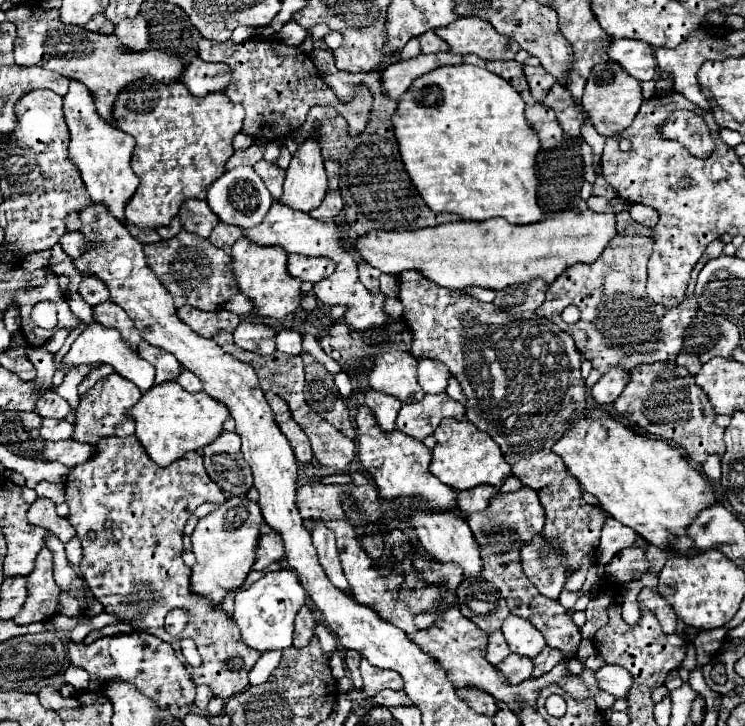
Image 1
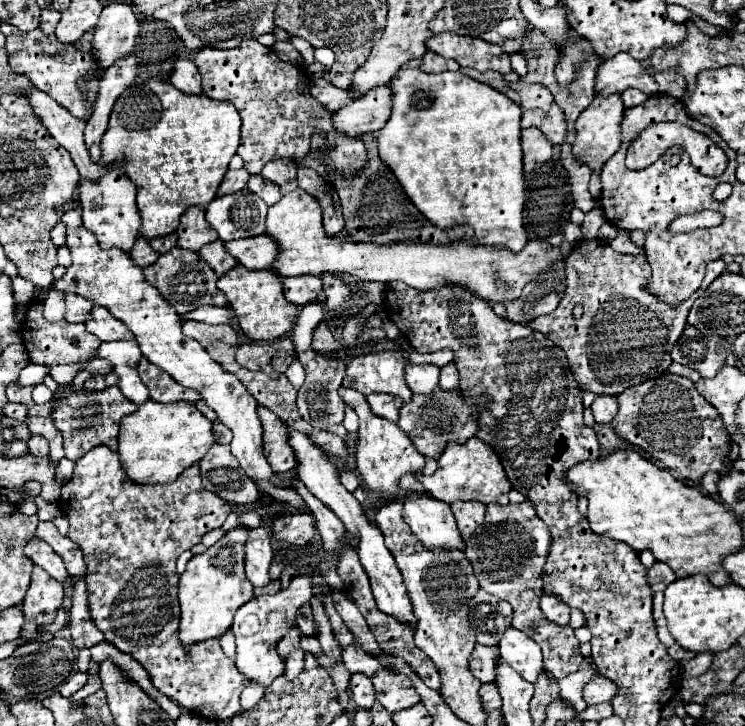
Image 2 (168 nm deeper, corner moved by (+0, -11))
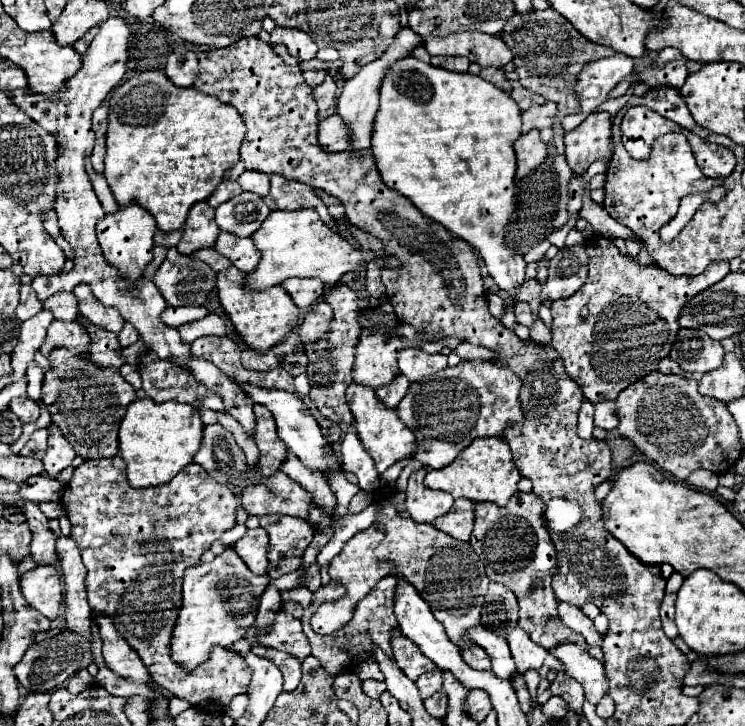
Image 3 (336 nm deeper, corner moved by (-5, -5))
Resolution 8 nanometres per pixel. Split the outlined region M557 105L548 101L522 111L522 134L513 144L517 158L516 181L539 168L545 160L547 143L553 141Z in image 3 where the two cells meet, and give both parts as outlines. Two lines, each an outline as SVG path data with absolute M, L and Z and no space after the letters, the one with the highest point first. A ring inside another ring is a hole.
M551 101L530 106L528 110L522 111L522 133L537 129L545 143L552 143L553 125L557 114L557 105Z
M537 129L522 133L513 144L513 148L517 158L516 181L539 168L539 164L548 156L547 143L541 139Z

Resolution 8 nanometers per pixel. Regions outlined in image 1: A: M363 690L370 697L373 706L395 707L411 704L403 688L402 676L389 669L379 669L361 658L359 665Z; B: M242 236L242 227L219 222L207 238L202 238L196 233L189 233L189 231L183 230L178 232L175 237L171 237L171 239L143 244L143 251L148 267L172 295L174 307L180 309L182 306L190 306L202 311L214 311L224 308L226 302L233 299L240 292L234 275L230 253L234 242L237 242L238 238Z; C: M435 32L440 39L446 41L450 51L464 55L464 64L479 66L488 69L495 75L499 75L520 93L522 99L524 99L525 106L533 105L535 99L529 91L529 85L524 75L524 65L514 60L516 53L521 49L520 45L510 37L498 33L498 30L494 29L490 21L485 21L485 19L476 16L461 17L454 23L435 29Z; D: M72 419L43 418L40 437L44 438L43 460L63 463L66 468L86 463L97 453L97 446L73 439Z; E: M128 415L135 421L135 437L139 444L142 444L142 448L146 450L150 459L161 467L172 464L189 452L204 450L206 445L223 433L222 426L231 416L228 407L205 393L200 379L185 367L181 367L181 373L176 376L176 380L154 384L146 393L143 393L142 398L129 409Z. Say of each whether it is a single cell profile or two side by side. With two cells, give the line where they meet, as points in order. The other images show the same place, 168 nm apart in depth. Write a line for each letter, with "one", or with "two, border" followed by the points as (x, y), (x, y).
A: two, border (403, 688), (381, 688), (370, 697)
B: two, border (207, 237), (218, 247), (229, 254)
C: two, border (464, 55), (472, 53), (485, 59), (513, 60)
D: two, border (72, 438), (58, 440), (45, 441)
E: two, border (174, 380), (190, 392), (202, 390)

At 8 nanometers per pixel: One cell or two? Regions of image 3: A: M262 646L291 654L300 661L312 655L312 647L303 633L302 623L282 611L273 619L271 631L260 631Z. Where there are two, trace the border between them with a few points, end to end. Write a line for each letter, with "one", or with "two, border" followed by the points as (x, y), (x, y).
A: one

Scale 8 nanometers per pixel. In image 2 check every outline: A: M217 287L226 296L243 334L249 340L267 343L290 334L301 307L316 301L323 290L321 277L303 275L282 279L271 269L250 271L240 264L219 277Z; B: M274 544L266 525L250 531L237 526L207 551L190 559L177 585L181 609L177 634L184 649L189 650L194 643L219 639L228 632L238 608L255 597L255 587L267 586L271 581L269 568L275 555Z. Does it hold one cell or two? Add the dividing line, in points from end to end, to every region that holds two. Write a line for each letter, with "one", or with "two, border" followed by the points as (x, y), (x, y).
A: two, border (282, 279), (283, 295), (300, 307)
B: two, border (248, 530), (243, 548), (244, 573), (247, 579), (255, 586)

